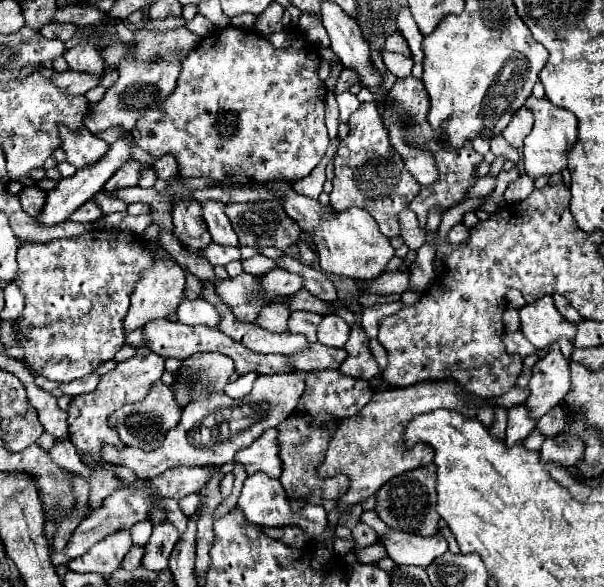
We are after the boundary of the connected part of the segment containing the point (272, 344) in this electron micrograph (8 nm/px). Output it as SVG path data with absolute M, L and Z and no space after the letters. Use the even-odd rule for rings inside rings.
M204 282L206 290L202 290L202 298L212 302L220 314L222 314L222 322L220 322L220 330L224 334L228 334L230 338L246 344L250 350L260 352L260 354L282 354L282 356L292 356L298 354L306 348L310 348L312 344L306 340L306 336L302 334L292 334L292 332L282 332L282 334L272 334L256 324L250 322L238 322L234 320L232 308L224 306L216 292L214 286L210 282Z

